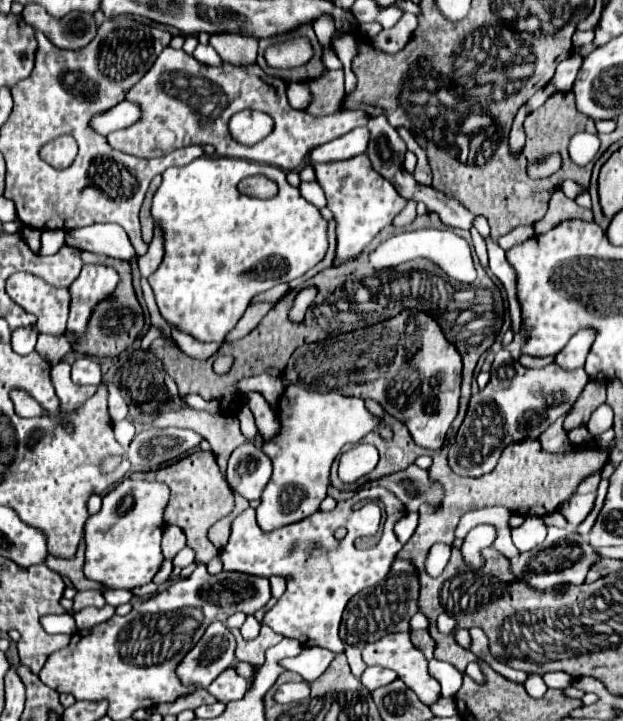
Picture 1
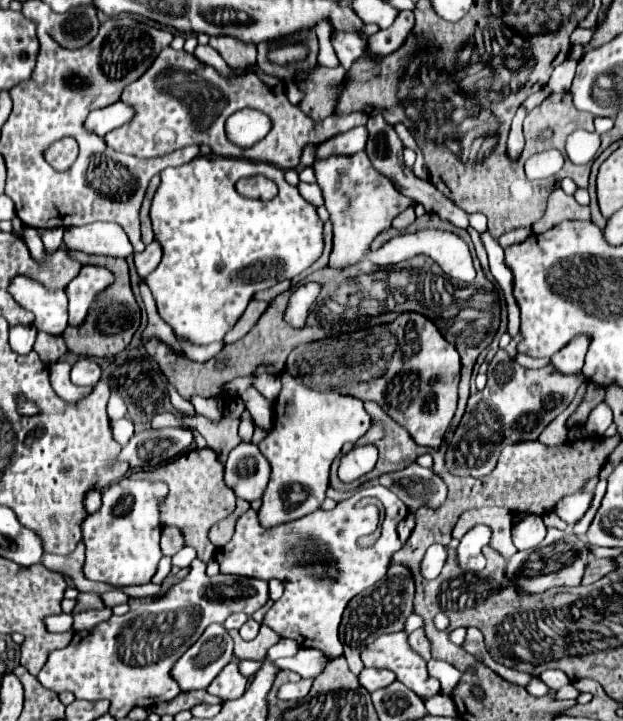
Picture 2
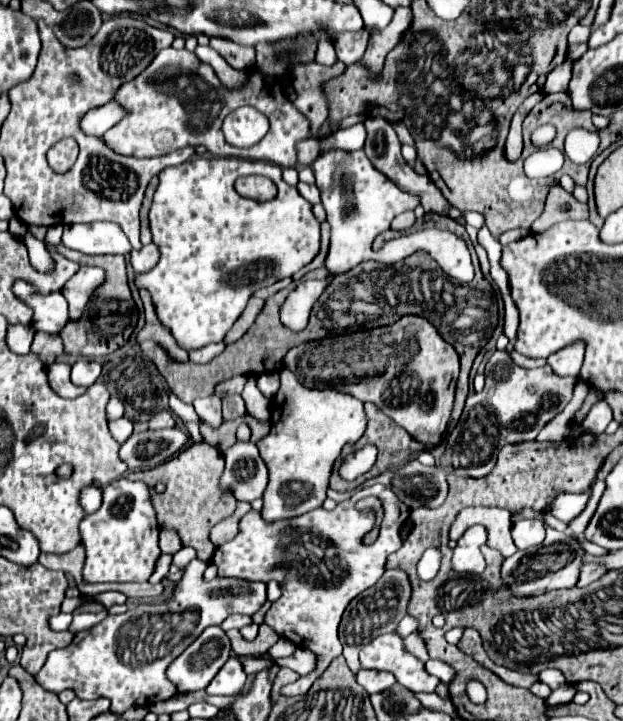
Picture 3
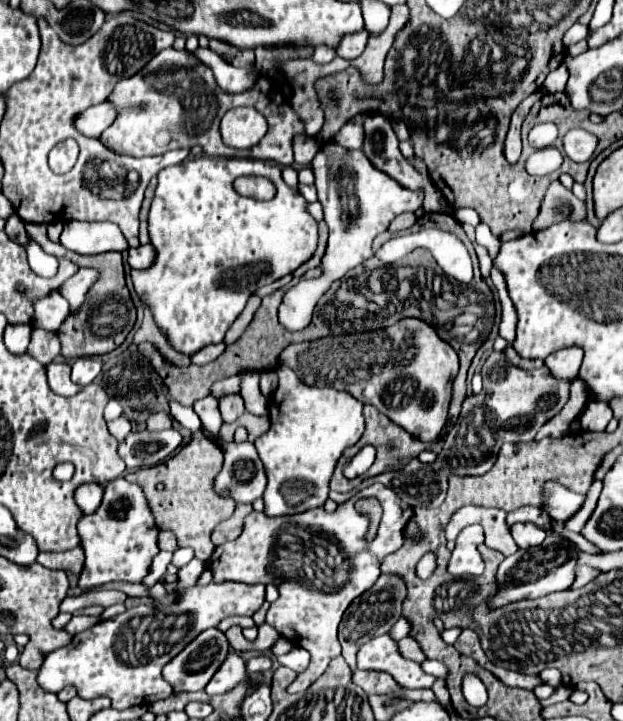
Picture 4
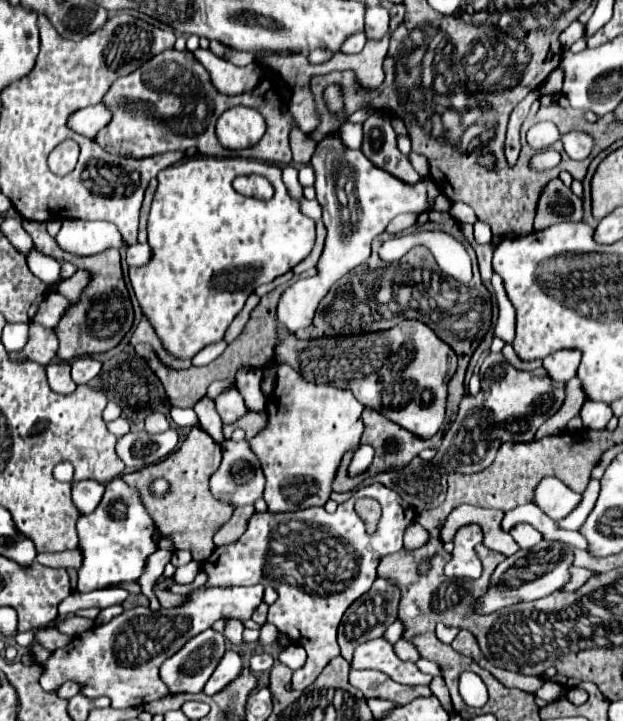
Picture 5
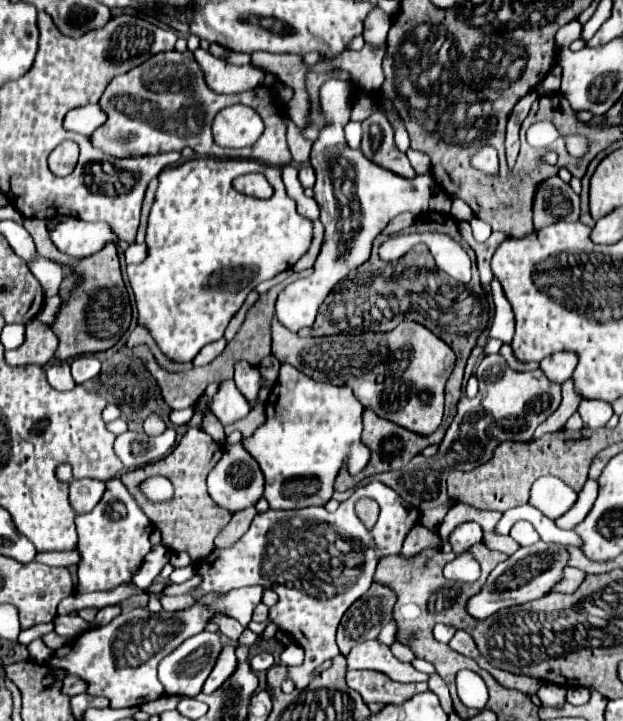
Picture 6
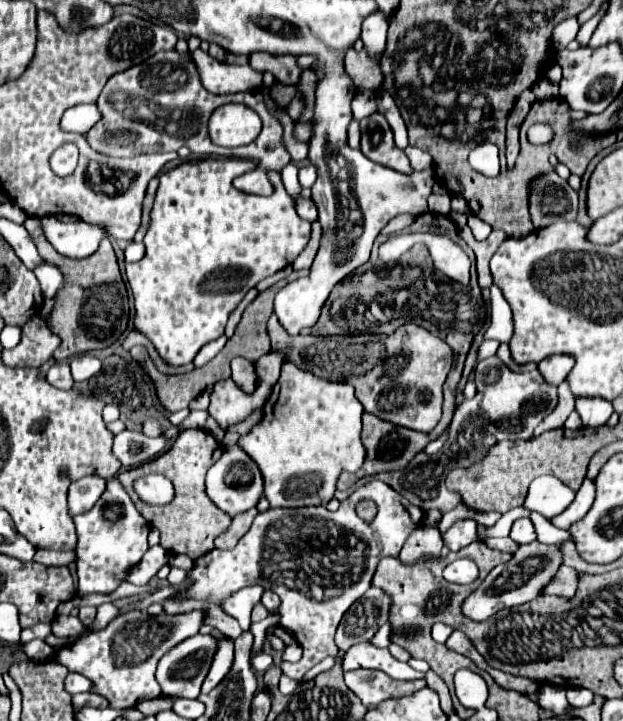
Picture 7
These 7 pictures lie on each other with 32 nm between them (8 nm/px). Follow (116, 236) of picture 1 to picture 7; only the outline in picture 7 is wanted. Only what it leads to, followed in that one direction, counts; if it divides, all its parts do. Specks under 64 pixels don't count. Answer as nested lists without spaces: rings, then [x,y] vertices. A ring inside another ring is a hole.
[[[42,216],[38,218],[48,242],[70,260],[84,260],[92,256],[106,236],[104,228],[96,228],[84,222],[60,222],[56,216]]]

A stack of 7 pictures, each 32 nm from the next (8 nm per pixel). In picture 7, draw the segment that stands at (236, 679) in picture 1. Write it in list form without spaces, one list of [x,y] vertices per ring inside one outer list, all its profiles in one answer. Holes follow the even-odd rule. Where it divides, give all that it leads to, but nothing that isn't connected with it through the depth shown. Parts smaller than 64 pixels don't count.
[[[218,638],[218,646],[216,646],[216,652],[214,652],[212,666],[210,666],[206,680],[202,684],[204,694],[208,694],[226,676],[226,672],[230,670],[230,664],[232,664],[232,654],[234,654],[232,640],[230,638]]]

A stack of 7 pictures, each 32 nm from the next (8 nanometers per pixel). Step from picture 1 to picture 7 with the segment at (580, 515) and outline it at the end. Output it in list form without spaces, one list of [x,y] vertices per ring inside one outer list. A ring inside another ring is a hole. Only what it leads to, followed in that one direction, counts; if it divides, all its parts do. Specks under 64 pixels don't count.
[[[554,476],[536,478],[526,494],[524,508],[530,512],[540,512],[544,518],[552,518],[564,512],[575,497],[575,492],[562,484]]]

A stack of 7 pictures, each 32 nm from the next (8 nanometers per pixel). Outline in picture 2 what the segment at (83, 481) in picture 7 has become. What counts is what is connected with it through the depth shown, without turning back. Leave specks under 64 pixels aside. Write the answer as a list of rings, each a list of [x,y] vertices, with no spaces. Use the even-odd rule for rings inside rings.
[[[88,490],[84,496],[84,508],[88,514],[94,514],[100,508],[100,492],[98,490]]]

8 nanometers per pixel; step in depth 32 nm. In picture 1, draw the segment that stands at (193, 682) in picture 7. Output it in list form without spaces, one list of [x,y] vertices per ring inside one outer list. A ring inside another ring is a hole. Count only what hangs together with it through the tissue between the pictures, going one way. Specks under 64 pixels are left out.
[[[214,622],[206,628],[204,636],[200,638],[200,642],[182,658],[182,662],[176,666],[176,676],[180,678],[180,682],[184,686],[198,686],[198,688],[206,688],[212,680],[218,678],[220,672],[224,672],[230,664],[236,662],[234,658],[234,636],[230,634],[230,630],[222,624],[222,622]]]

